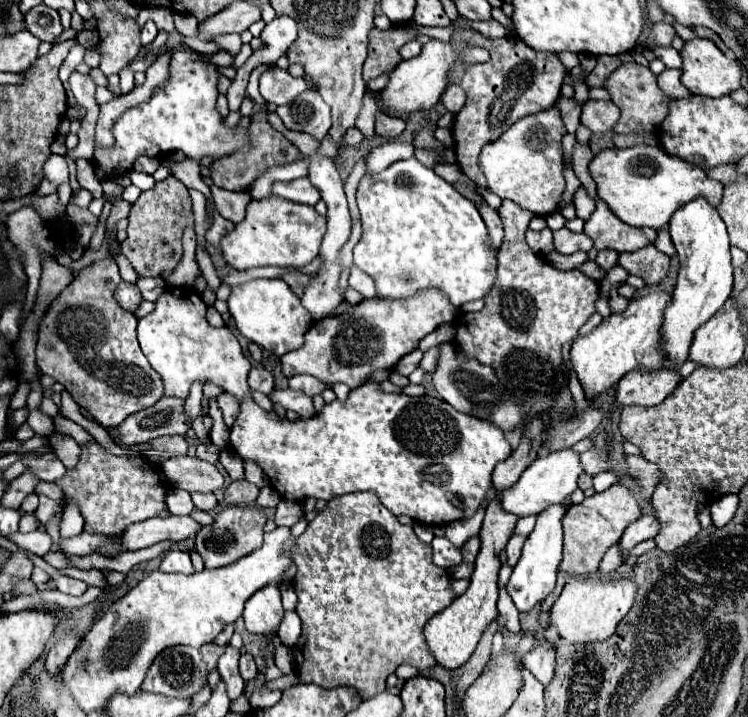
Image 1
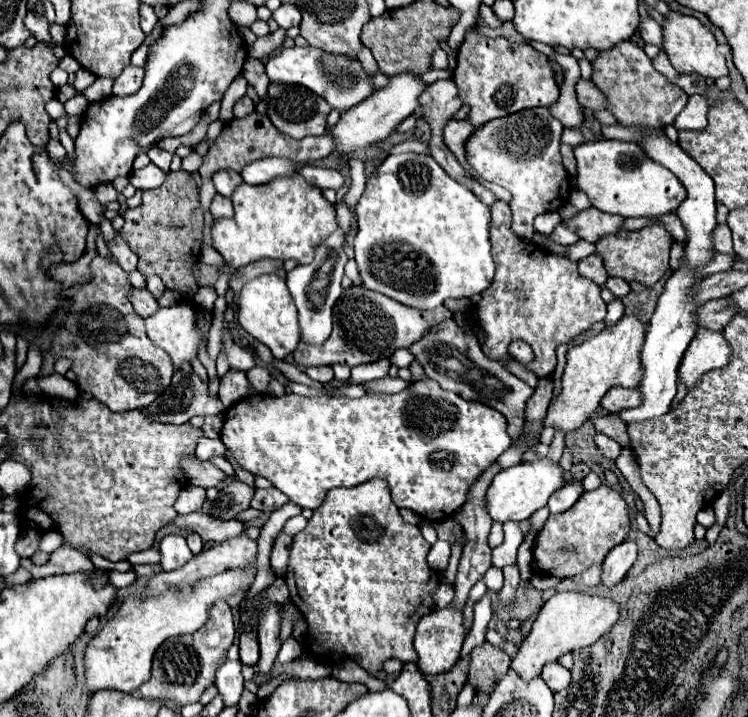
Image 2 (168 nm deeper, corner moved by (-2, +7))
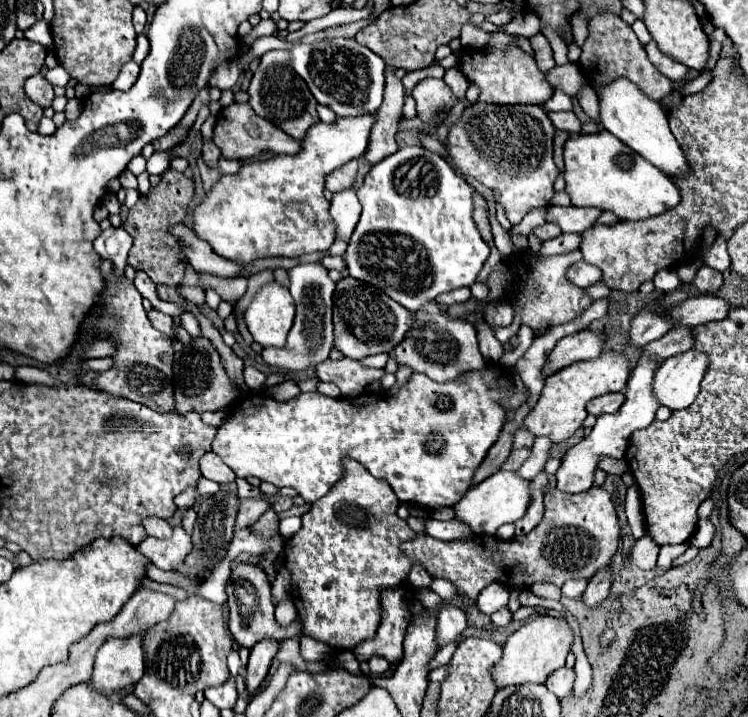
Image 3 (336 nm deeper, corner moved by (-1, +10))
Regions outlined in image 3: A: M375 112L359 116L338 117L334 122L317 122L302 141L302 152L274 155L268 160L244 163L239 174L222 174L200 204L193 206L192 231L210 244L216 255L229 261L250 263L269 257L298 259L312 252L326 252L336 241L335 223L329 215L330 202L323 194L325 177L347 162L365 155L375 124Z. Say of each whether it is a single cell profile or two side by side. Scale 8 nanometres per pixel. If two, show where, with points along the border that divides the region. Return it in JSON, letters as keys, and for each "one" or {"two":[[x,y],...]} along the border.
{"A":"one"}

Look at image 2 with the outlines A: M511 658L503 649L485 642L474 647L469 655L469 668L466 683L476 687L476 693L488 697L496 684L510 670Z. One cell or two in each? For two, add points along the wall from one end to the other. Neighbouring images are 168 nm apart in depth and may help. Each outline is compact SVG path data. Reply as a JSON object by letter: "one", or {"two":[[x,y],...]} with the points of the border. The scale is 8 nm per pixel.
{"A":"one"}

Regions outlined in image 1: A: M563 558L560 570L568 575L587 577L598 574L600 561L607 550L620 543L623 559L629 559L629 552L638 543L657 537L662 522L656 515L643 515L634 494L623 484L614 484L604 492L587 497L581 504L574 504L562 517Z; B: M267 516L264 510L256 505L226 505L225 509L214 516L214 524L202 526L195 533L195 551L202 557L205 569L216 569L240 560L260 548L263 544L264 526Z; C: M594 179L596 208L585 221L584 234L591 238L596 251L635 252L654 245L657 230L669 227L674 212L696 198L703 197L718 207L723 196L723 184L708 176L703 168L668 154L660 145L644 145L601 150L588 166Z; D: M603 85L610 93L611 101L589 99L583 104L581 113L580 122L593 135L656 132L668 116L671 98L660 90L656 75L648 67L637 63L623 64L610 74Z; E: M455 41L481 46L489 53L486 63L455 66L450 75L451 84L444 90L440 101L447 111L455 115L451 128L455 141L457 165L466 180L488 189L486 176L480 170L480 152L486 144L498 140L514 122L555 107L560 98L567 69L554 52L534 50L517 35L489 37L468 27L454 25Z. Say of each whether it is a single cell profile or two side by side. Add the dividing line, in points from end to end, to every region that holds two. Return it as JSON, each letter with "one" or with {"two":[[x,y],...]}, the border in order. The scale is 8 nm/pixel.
{"A":{"two":[[641,515],[622,532],[618,540],[619,542]]},"B":"one","C":{"two":[[597,196],[623,221],[633,226],[653,227],[656,230]]},"D":{"two":[[610,101],[620,112],[619,119],[613,128],[615,132]]},"E":{"two":[[451,83],[456,82],[466,96],[463,106],[455,115]]}}

